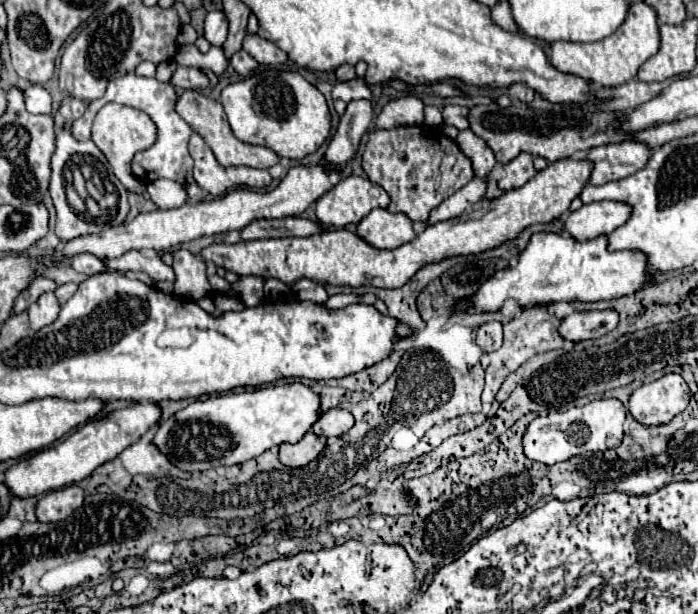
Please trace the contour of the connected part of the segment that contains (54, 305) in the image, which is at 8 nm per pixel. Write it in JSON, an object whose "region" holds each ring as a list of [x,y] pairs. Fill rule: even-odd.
{"region":[[[44,293],[36,303],[32,303],[28,307],[28,315],[30,315],[30,327],[32,329],[42,329],[50,323],[56,321],[60,313],[60,303],[58,299],[54,297],[54,293]]]}

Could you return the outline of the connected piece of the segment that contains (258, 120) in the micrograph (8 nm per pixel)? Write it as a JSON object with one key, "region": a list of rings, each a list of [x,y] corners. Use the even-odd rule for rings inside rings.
{"region":[[[268,69],[222,89],[220,103],[234,135],[252,145],[272,149],[280,157],[302,159],[330,135],[330,109],[324,95],[296,71]]]}

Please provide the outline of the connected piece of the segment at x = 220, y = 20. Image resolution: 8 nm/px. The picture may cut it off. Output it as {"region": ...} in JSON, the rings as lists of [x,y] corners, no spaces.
{"region":[[[210,11],[204,19],[204,39],[210,45],[220,47],[228,35],[228,21],[224,19],[222,11]]]}

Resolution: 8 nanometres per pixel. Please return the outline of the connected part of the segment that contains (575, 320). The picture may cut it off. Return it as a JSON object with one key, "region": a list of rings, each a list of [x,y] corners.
{"region":[[[614,309],[604,311],[574,311],[562,319],[560,335],[568,341],[584,341],[606,335],[618,325],[618,313]]]}

